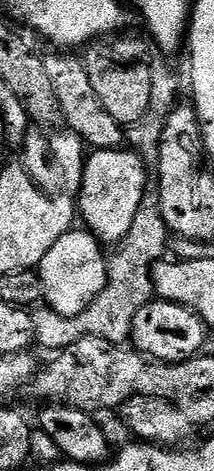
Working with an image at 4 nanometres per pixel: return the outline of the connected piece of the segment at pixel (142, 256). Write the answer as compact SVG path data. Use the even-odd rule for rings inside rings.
M145 192L130 231L115 246L116 254L107 258L108 278L94 303L90 303L90 307L86 307L86 311L76 317L59 317L50 308L37 308L32 313L35 344L40 344L44 349L59 351L78 343L78 339L83 337L97 337L115 345L124 345L131 338L134 315L138 315L138 311L142 311L142 307L153 300L152 266L165 256L164 248L168 245L168 237L170 238L170 230L162 219L159 192Z

